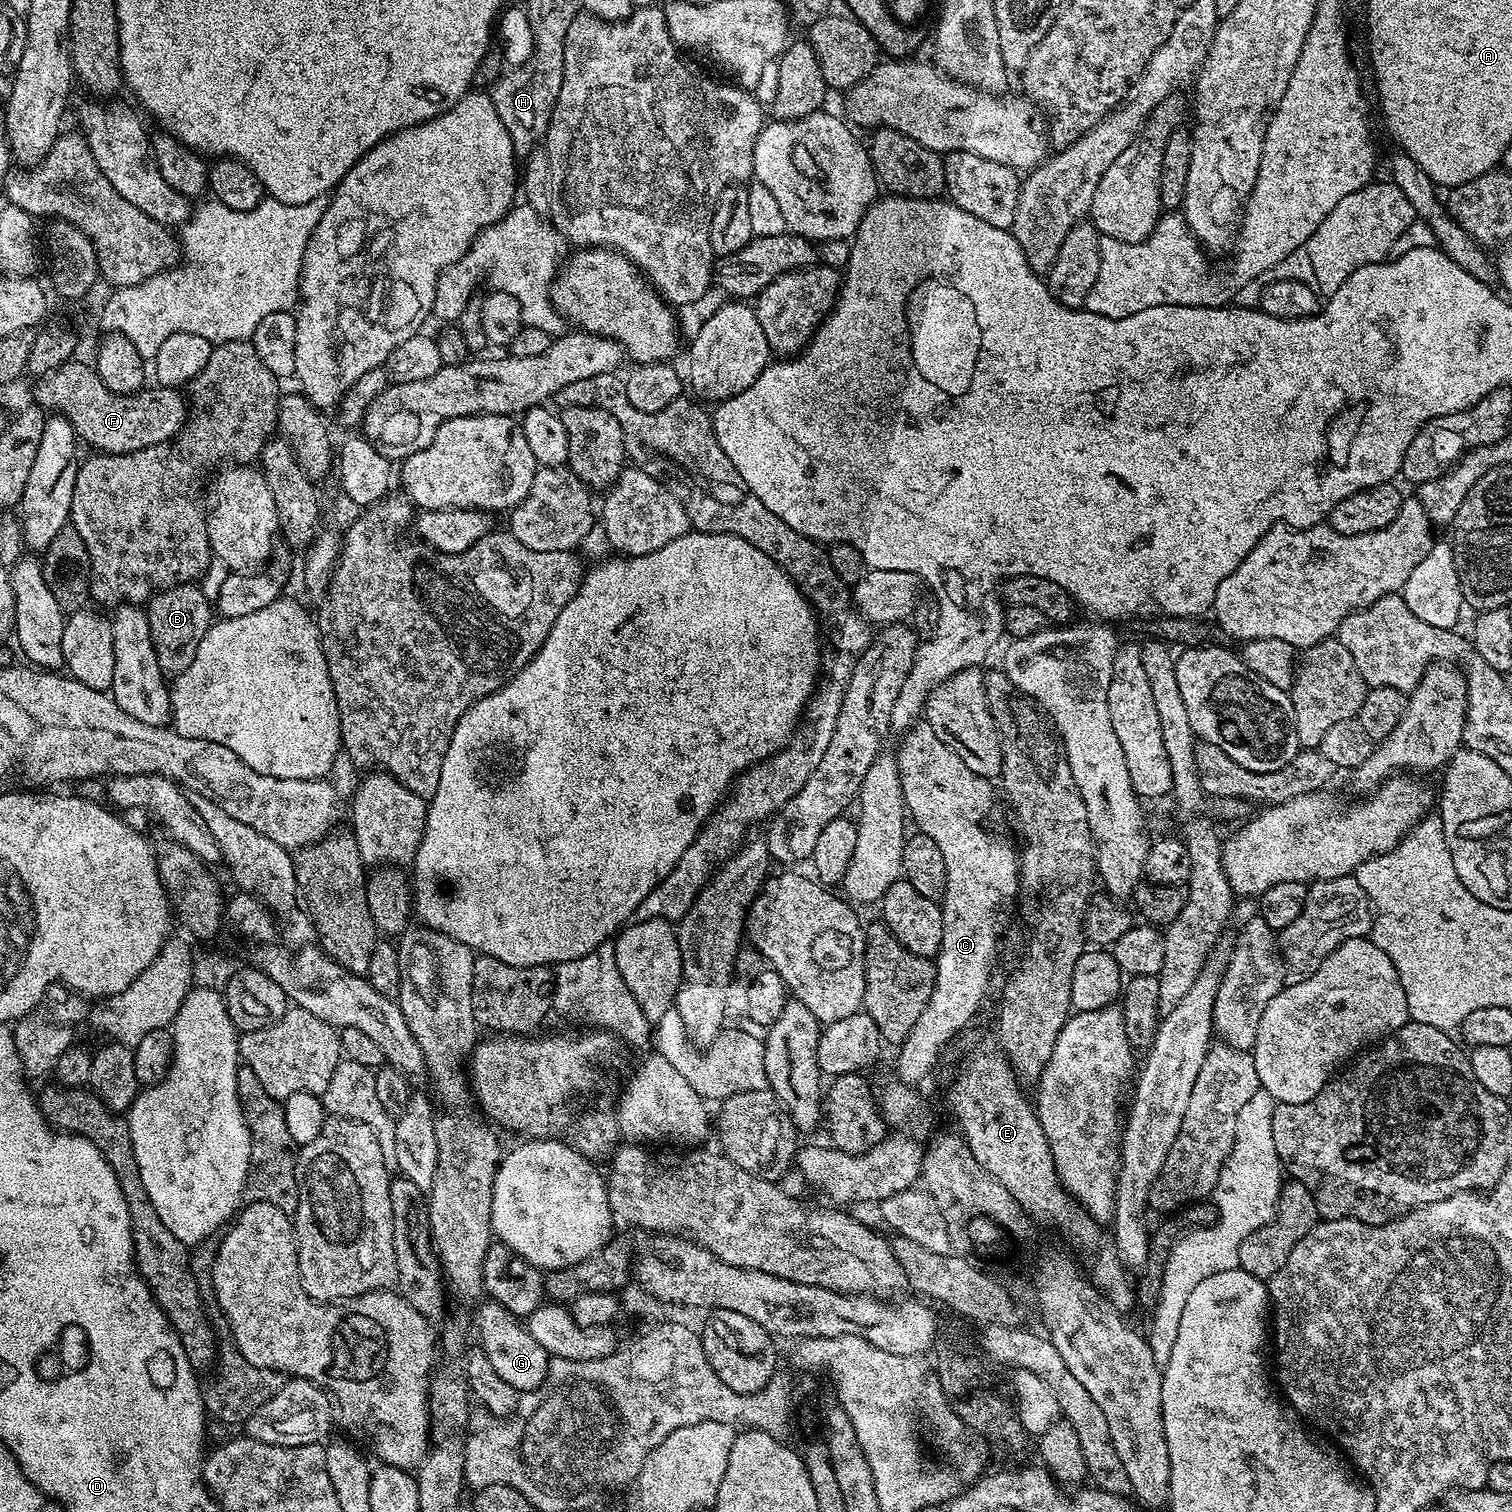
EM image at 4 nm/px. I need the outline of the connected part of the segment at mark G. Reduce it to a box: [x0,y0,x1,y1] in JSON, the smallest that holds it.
[476,1300,549,1394]

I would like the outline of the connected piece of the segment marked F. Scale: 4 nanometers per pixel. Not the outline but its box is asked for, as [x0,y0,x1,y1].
[35,362,190,454]

